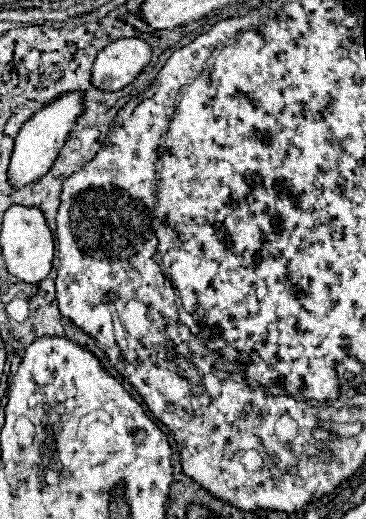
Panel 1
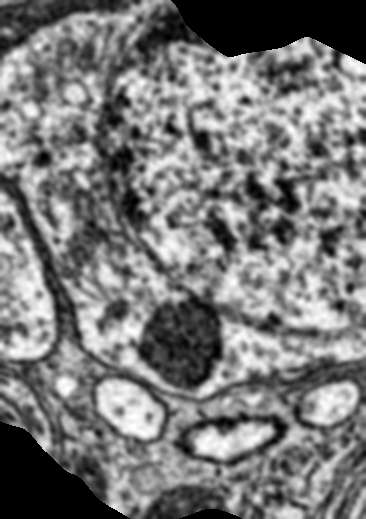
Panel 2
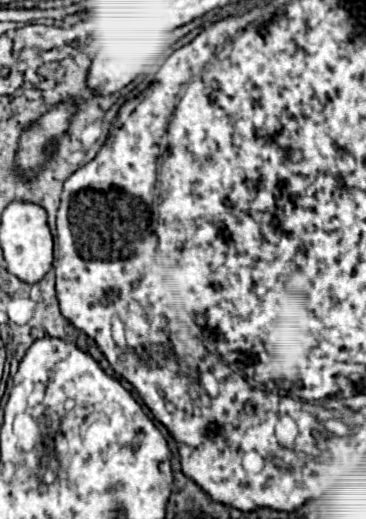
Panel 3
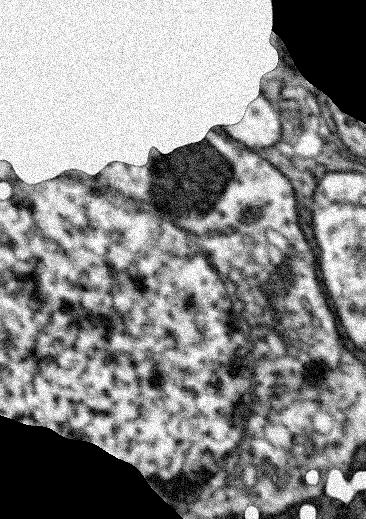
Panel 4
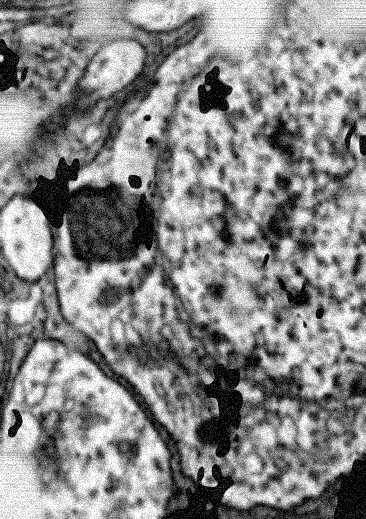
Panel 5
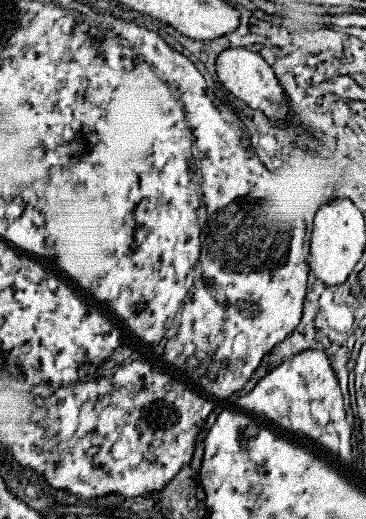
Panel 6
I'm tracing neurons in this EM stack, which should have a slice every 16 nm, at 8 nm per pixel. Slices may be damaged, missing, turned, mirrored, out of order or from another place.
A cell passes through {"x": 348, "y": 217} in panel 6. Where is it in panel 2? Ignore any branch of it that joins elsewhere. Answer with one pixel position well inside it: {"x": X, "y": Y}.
{"x": 127, "y": 405}

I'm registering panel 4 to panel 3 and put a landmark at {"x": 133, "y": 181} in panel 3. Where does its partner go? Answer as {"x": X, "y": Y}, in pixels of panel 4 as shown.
{"x": 140, "y": 177}

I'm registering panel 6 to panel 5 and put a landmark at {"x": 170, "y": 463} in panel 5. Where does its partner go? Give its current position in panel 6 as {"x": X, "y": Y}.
{"x": 203, "y": 450}

